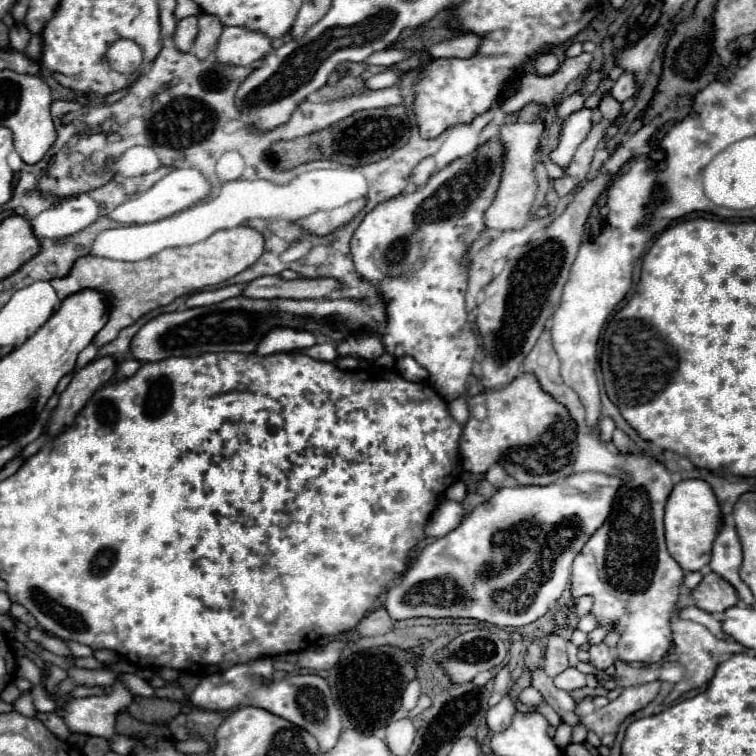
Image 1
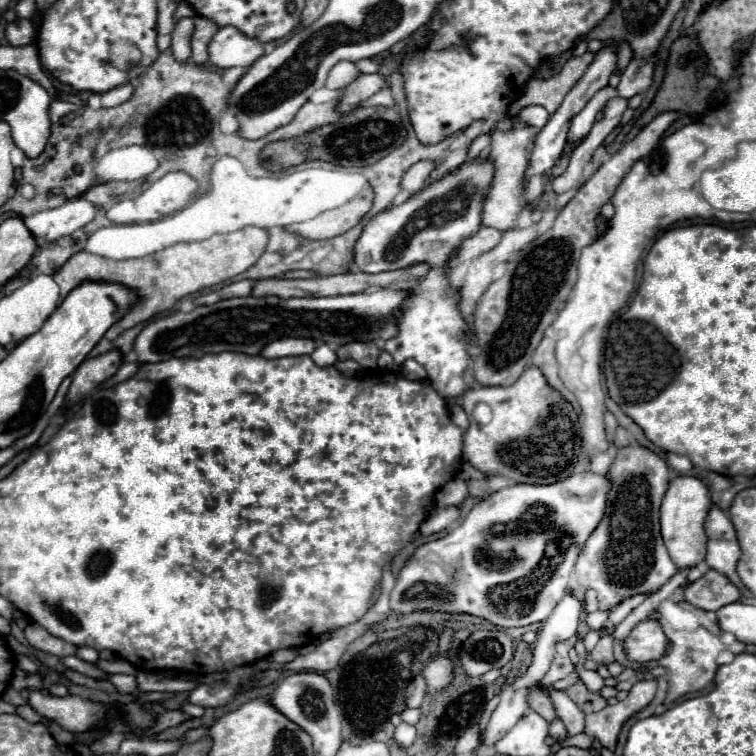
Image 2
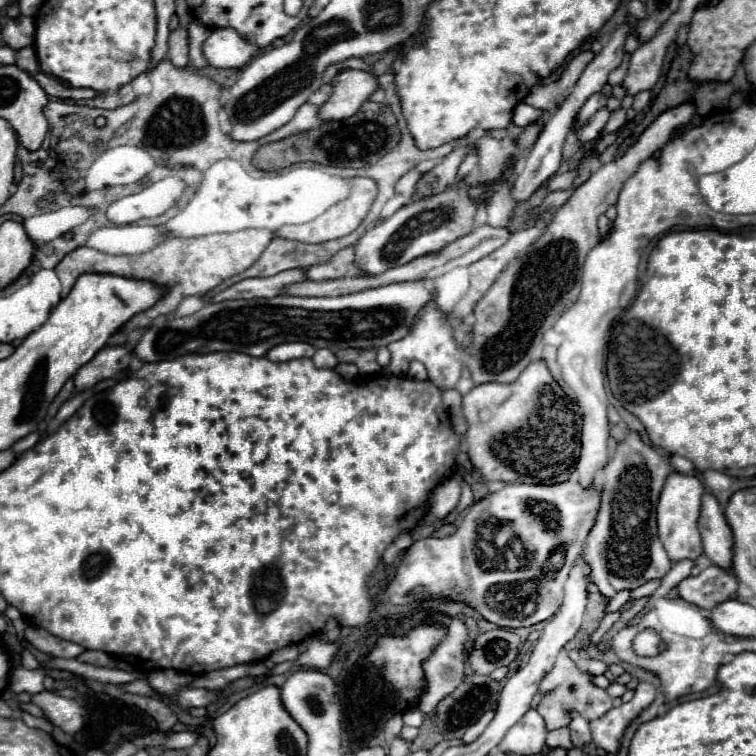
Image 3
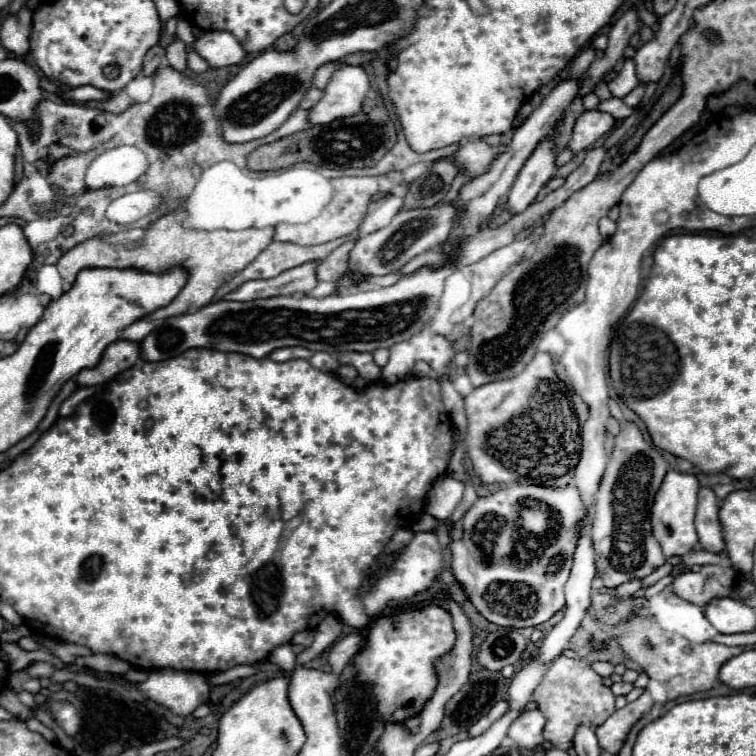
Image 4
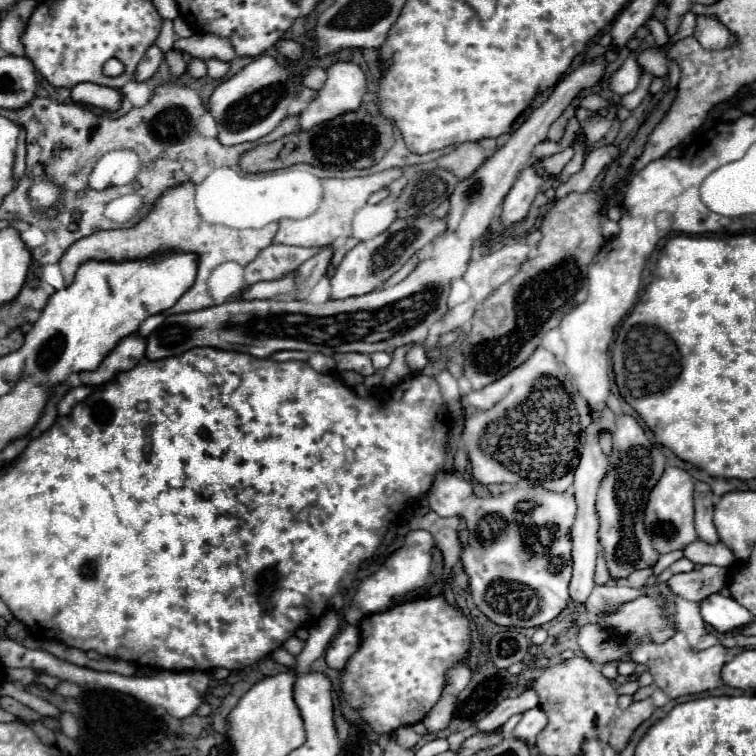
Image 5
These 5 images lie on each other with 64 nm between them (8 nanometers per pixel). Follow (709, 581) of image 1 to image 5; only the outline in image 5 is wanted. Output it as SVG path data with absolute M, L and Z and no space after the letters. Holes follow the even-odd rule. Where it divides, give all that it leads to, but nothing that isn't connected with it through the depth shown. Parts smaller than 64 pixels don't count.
M702 566L686 574L674 574L668 580L670 592L692 602L700 602L704 600L704 596L720 592L726 584L728 584L728 568L718 566Z

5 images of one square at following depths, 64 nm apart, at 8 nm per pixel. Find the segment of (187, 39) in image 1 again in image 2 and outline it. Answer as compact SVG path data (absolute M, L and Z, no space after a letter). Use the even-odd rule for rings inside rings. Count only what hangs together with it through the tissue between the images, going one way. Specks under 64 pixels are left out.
M182 18L172 32L170 52L178 62L186 62L190 58L190 38L192 38L192 18Z

